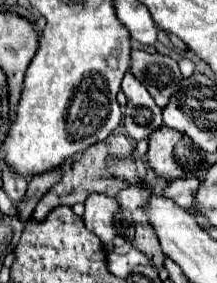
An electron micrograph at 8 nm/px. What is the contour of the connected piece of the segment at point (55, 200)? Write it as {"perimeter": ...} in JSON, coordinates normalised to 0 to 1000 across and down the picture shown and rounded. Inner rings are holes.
{"perimeter":[[[521,470],[512,484],[493,484],[484,498],[438,505],[406,519],[382,541],[355,541],[346,555],[309,562],[290,576],[290,633],[226,675],[198,689],[198,703],[180,710],[180,724],[161,731],[143,774],[161,781],[198,781],[235,739],[272,731],[272,724],[309,724],[309,731],[336,731],[346,717],[392,717],[401,689],[419,682],[475,682],[475,689],[512,689],[530,696],[558,668],[585,661],[585,647],[567,647],[567,633],[530,633],[530,618],[512,618],[512,604],[498,601],[498,562],[521,551],[544,562],[581,558],[585,548],[613,541],[613,505],[594,484],[558,477],[558,470]]]}

